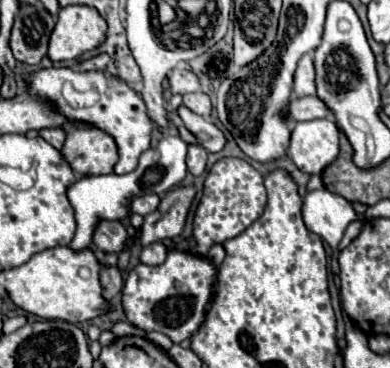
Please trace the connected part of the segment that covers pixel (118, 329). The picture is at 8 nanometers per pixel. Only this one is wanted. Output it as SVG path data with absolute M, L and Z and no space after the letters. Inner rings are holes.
M115 321L115 323L111 325L111 333L117 335L117 337L123 337L123 335L143 335L143 337L145 337L143 331L135 329L135 327L129 325L127 321Z

